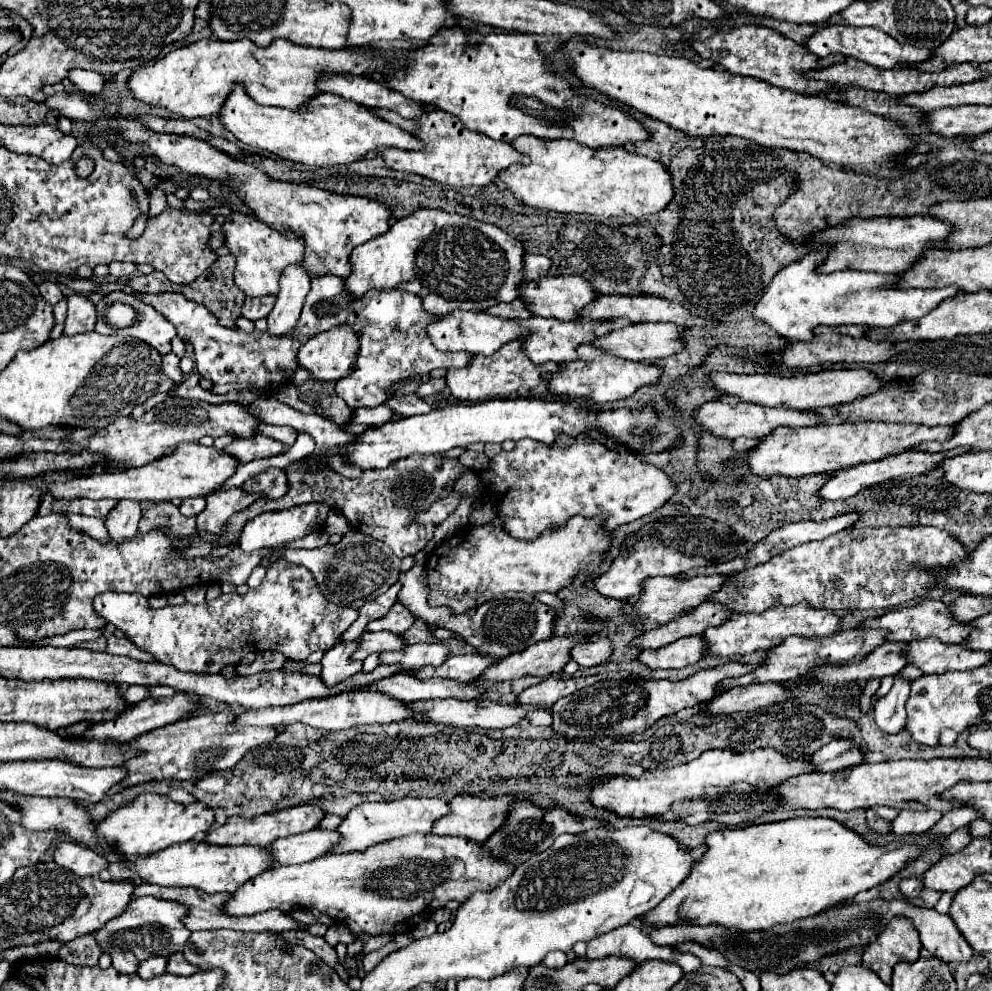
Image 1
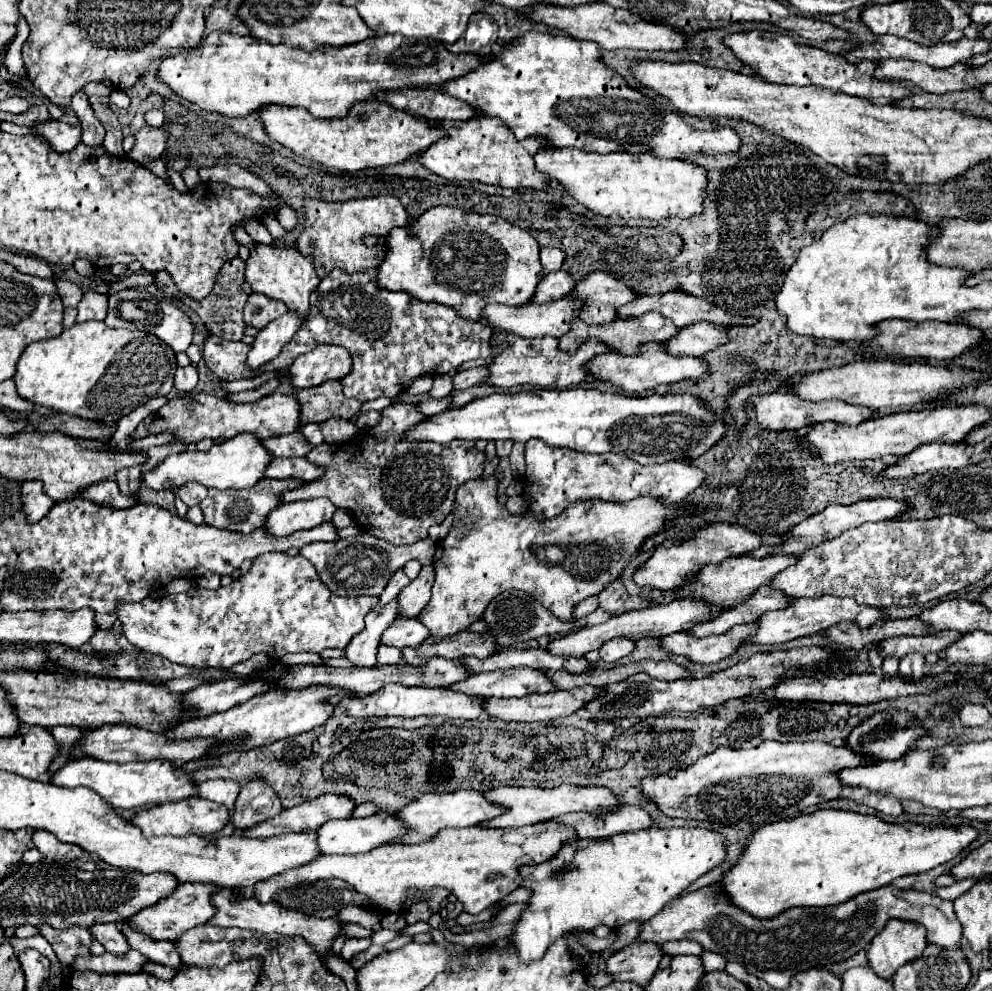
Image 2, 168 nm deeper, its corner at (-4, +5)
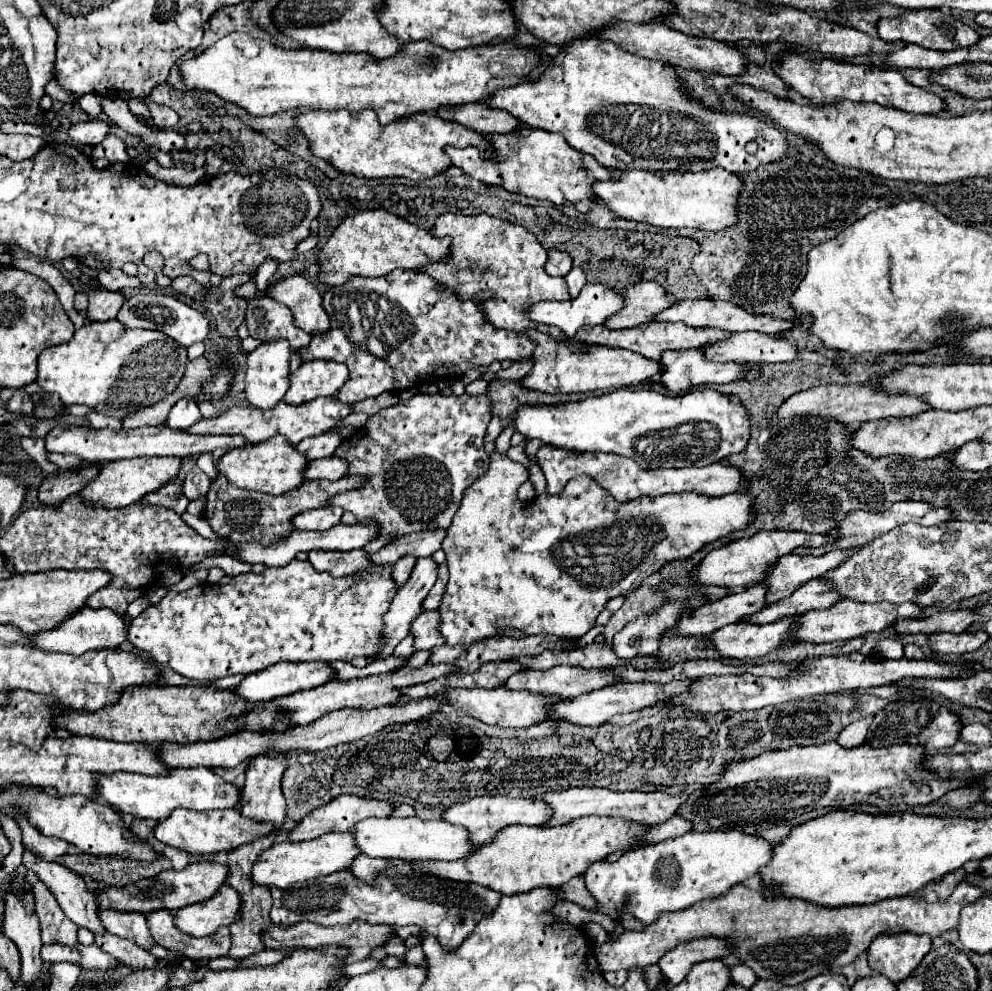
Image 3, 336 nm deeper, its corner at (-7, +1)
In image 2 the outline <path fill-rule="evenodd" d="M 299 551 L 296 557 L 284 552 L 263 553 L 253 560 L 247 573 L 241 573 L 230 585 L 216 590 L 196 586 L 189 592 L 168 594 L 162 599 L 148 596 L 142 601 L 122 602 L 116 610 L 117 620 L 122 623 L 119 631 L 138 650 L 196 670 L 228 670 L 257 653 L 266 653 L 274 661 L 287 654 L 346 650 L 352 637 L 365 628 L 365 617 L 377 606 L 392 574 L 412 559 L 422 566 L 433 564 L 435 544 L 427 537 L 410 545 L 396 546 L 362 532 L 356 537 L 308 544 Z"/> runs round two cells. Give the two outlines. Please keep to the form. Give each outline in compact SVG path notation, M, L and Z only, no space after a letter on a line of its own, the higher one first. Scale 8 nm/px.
M362 532L356 537L308 544L299 551L300 556L312 563L332 593L343 597L379 596L384 592L392 574L410 560L418 560L422 566L433 564L435 544L427 537L410 545L396 546Z
M284 552L263 553L253 560L247 573L241 574L230 585L216 590L196 586L189 592L168 594L162 599L148 596L142 601L122 602L116 610L117 620L122 623L119 631L138 650L160 655L172 663L196 670L228 670L257 653L266 653L274 661L287 654L320 654L325 649L346 650L352 637L365 628L365 617L379 600L379 596L343 597L332 593L312 563L300 555L292 557Z

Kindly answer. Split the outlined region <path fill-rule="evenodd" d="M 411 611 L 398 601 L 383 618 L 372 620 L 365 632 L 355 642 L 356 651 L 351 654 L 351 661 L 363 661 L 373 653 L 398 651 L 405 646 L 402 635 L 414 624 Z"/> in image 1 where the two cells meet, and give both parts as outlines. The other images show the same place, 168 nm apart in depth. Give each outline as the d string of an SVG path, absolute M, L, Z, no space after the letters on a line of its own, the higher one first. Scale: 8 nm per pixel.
M398 601L392 609L388 611L388 614L384 615L383 618L372 620L367 626L365 631L376 632L385 631L396 634L398 637L402 637L404 632L408 630L414 624L415 617L411 611L404 607L403 603Z
M365 631L355 642L357 643L356 651L351 654L351 661L363 661L369 655L373 655L373 653L398 651L402 646L405 646L402 637L385 631Z

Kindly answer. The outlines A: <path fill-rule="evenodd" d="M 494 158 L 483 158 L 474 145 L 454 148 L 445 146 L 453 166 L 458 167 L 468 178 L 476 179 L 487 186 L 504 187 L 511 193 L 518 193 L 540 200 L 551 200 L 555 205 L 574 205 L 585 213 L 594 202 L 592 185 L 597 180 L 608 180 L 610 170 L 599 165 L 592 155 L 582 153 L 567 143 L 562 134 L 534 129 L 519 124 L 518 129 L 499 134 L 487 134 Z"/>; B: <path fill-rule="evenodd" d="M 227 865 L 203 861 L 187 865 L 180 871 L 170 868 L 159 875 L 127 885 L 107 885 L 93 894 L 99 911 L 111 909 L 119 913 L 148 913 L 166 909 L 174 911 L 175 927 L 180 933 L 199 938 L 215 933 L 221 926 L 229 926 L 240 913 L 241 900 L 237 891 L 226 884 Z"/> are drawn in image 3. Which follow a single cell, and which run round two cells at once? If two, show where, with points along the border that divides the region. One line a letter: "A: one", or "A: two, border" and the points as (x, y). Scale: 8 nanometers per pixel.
A: one
B: two, border (225, 884), (223, 883), (214, 893), (203, 900), (186, 904), (174, 911)

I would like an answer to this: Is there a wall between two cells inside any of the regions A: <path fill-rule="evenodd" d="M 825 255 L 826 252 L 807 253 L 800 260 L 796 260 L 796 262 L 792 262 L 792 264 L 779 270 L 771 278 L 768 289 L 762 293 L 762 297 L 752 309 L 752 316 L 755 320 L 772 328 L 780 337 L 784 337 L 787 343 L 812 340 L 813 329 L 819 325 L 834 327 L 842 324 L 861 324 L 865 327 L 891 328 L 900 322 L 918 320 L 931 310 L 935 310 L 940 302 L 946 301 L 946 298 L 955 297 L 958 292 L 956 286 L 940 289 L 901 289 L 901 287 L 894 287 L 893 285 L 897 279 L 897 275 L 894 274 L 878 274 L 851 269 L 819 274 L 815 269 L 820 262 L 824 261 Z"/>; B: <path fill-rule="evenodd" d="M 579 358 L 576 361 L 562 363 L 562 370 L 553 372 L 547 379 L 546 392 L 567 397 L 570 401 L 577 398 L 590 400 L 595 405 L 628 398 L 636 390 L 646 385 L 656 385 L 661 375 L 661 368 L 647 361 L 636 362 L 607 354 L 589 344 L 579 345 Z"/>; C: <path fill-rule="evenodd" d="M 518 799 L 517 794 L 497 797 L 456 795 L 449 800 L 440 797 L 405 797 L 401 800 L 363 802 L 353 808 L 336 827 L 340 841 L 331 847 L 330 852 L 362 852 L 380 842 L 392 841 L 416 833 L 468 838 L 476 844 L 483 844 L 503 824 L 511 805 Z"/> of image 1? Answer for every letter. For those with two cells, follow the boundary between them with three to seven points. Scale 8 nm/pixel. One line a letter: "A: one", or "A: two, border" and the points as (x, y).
A: one
B: one
C: two, border (448, 800), (448, 812), (432, 824), (431, 832)

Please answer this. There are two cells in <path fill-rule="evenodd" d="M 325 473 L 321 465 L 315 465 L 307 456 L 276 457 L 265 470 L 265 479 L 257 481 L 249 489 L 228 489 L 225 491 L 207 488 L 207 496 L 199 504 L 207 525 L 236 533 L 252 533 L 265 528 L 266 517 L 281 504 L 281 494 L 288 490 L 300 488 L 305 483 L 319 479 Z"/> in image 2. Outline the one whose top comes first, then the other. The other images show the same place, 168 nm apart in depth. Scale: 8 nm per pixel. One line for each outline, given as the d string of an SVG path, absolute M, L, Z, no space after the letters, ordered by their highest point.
M307 456L301 457L276 457L270 466L265 470L265 478L284 480L288 478L295 478L311 483L315 479L319 479L325 473L321 465L315 465L309 461Z
M265 478L257 481L249 489L228 489L225 491L207 488L207 496L199 504L207 525L236 533L252 533L256 529L265 528L266 517L281 504L281 494L288 490L304 486L304 481L295 478L276 480Z

